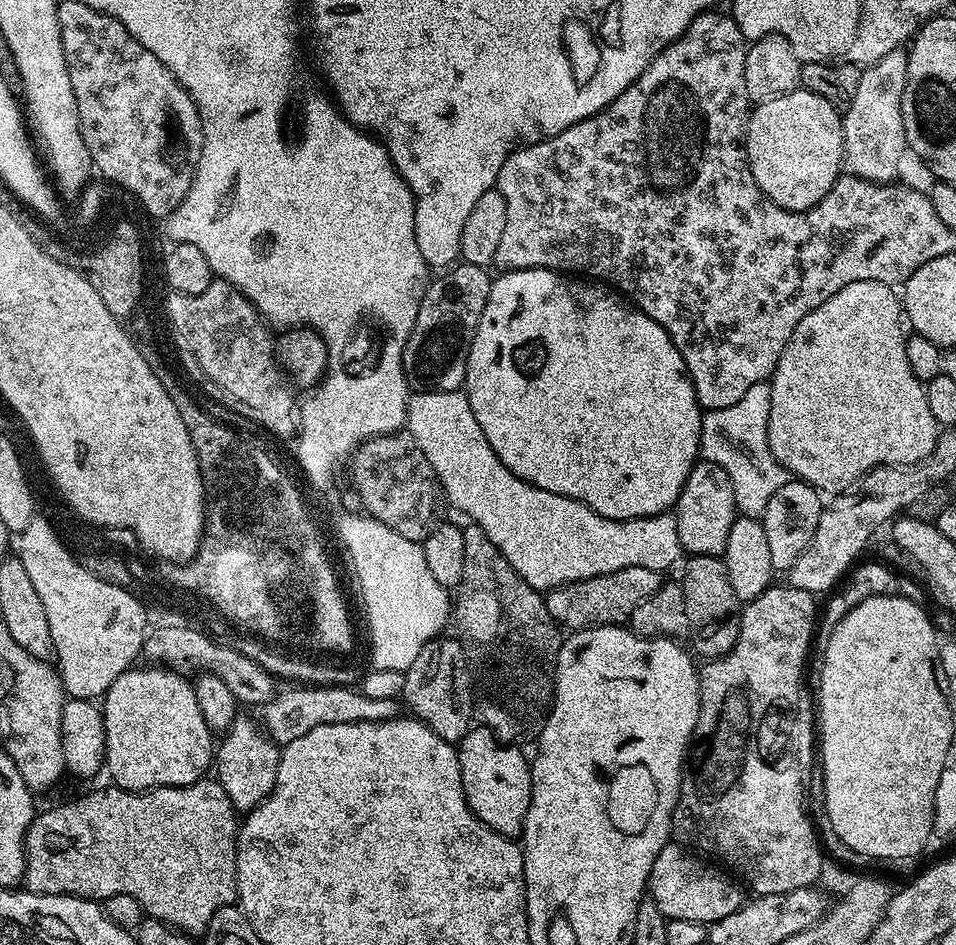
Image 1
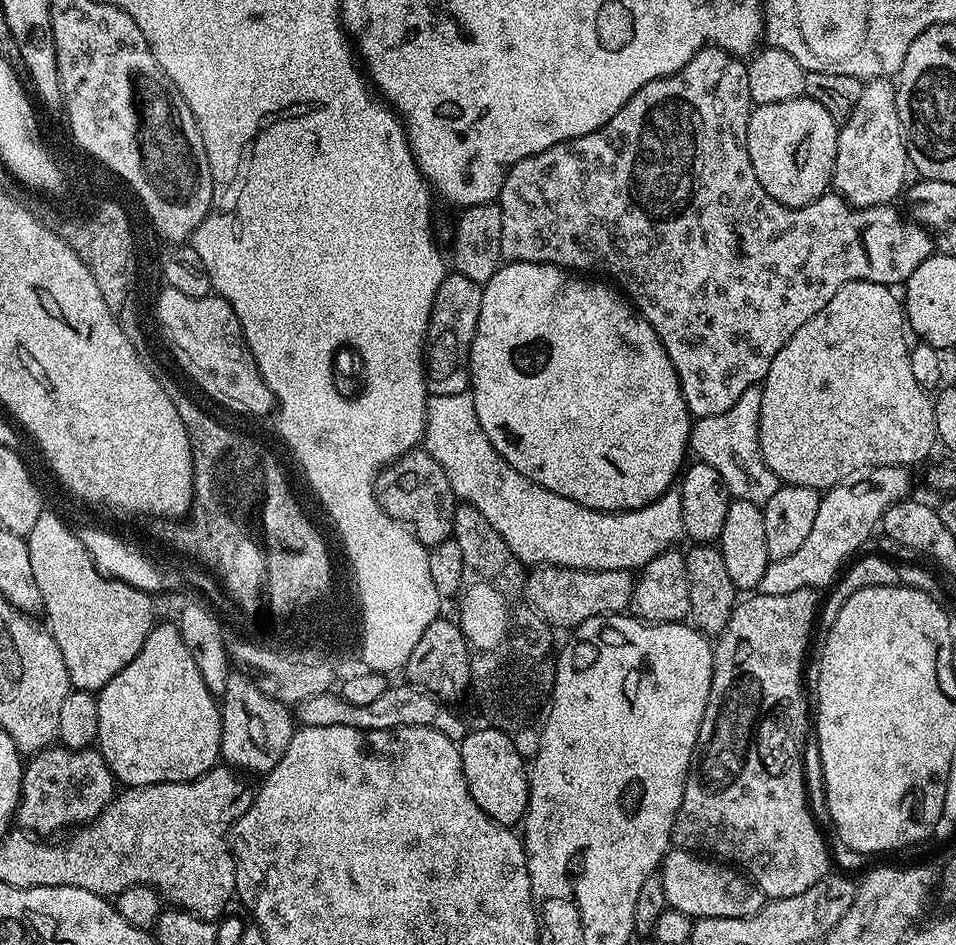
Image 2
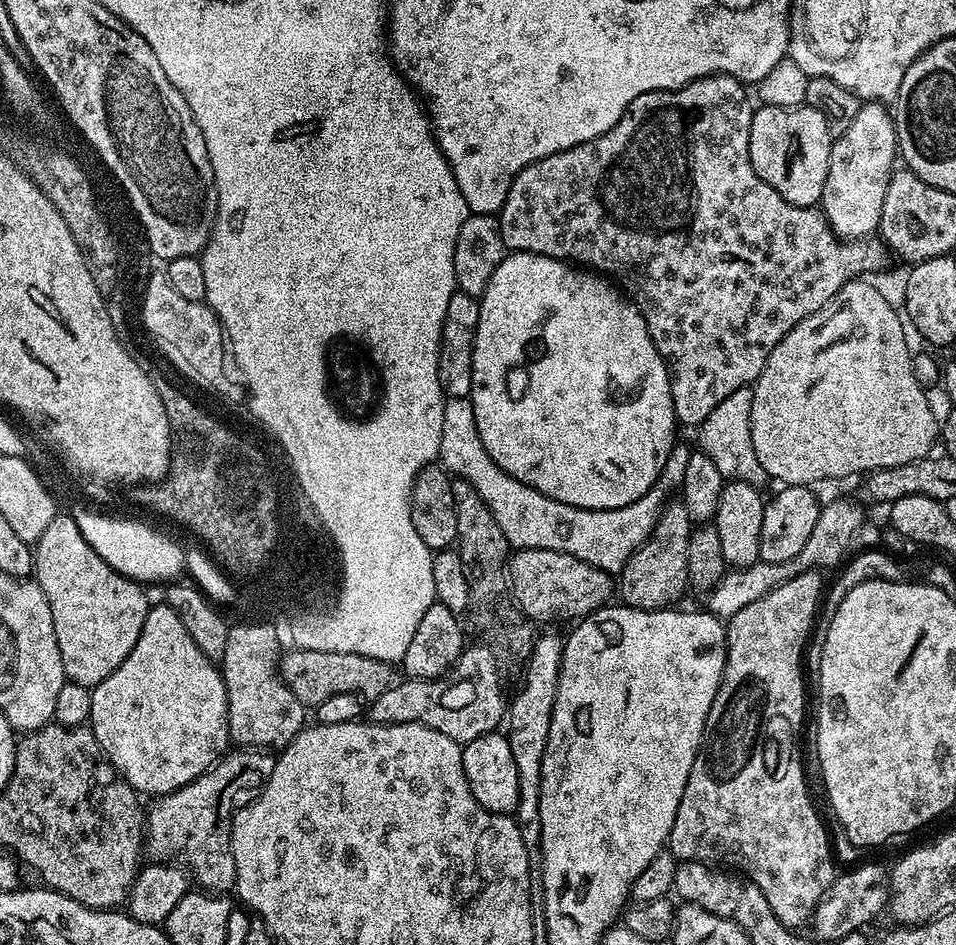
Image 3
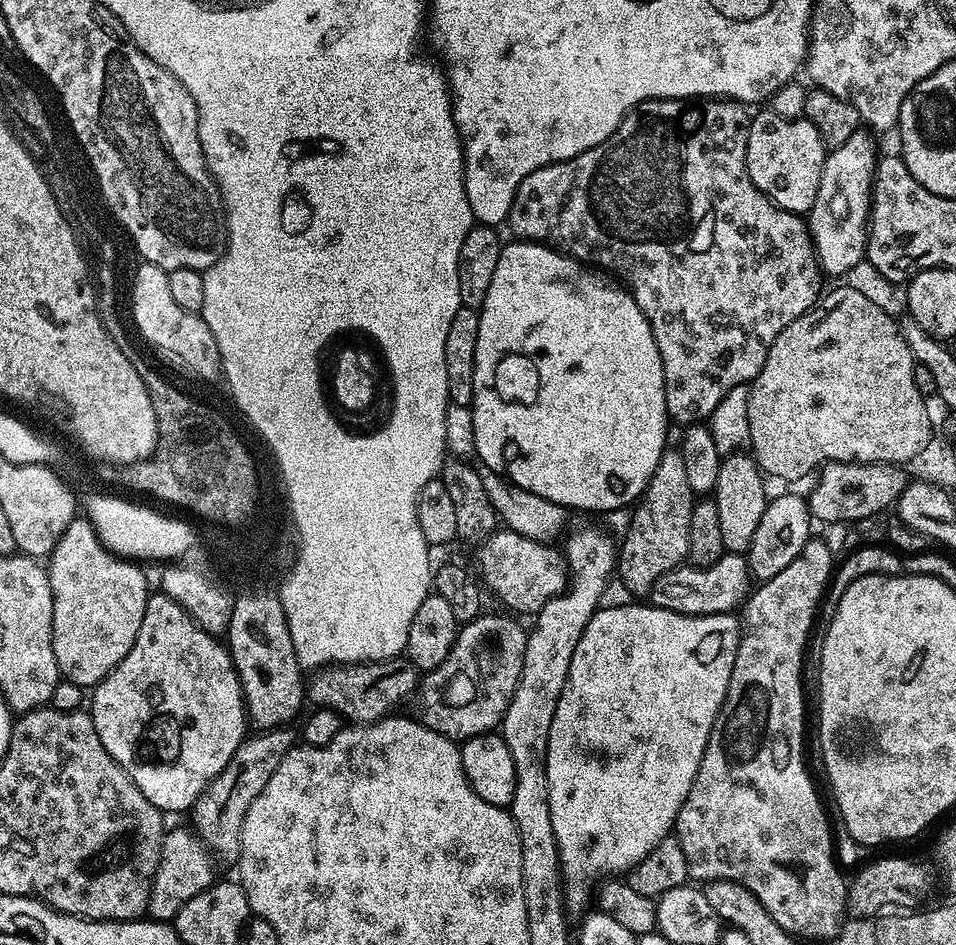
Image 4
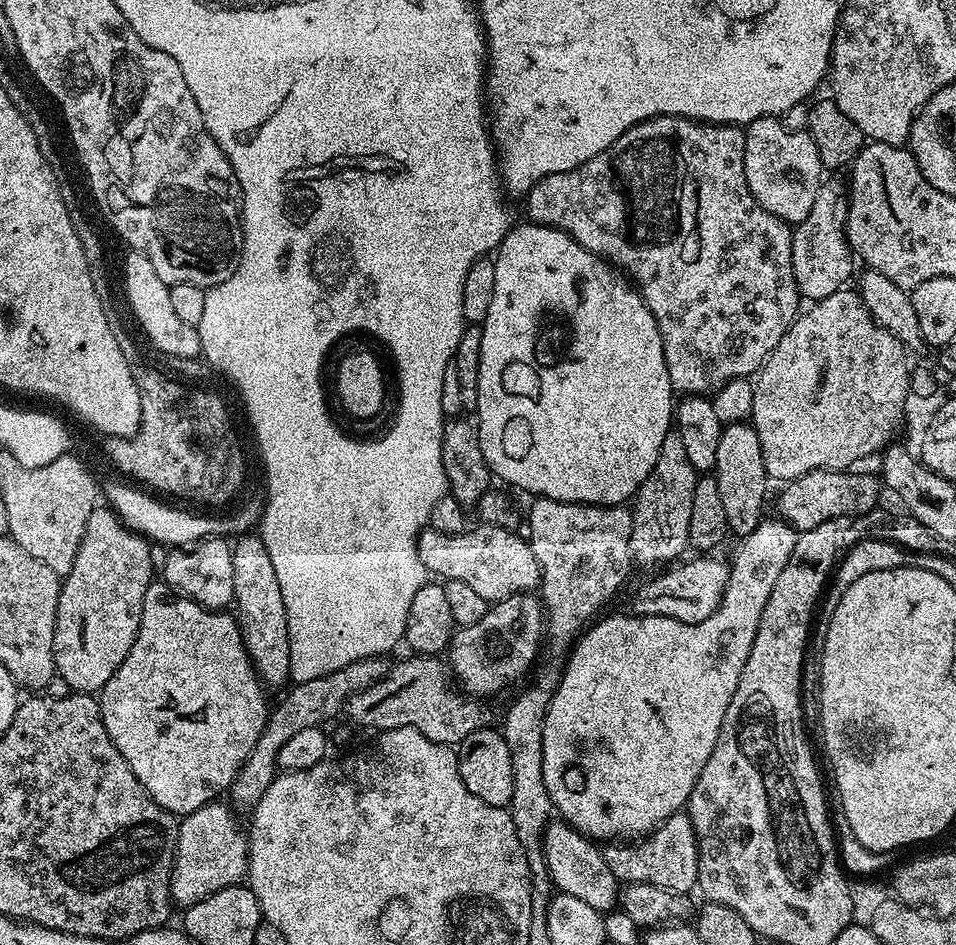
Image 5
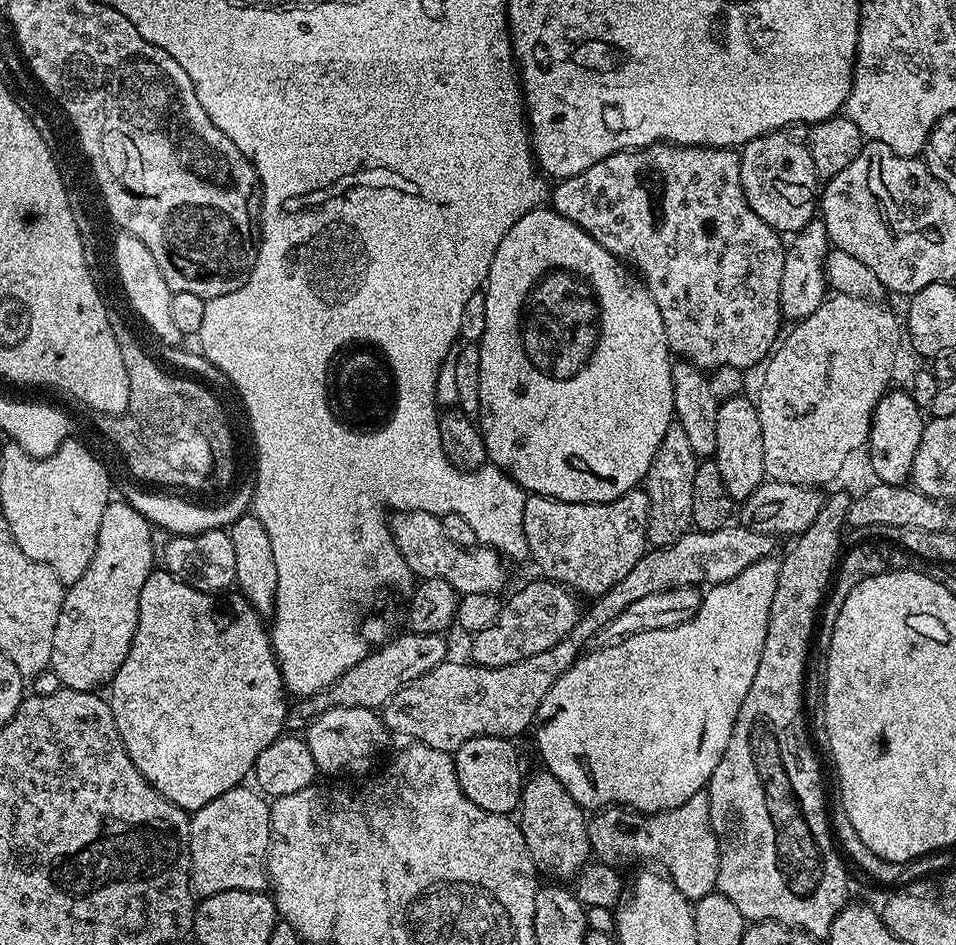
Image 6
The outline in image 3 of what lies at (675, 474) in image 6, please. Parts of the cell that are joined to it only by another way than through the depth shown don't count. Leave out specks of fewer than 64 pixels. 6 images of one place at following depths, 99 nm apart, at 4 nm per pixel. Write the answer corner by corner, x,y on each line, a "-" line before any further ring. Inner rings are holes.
682,502
665,504
660,518
649,539
626,562
618,573
618,596
630,608
658,610
673,607
676,599
690,588
688,579
687,552
694,522
688,508

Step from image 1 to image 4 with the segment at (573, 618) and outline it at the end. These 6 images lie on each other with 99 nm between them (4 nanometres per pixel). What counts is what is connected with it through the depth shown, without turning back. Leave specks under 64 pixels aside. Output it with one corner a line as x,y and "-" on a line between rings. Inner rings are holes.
497,530
476,552
476,564
480,567
478,576
483,587
487,591
489,588
508,607
505,609
516,614
540,612
550,598
568,587
568,566
563,555
532,536
535,535
520,530

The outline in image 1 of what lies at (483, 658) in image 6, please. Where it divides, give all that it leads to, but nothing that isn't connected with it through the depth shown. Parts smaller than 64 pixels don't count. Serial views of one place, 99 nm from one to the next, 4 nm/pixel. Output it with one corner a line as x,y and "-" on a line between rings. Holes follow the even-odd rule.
320,684
317,688
288,688
285,692
284,689
277,691
275,696
271,696
262,705
262,727
274,743
283,746
294,742
294,738
302,738
302,734
314,730
314,726
330,726
338,722
394,720
401,715
402,704
399,699
366,698
364,692
352,688
343,688
340,684

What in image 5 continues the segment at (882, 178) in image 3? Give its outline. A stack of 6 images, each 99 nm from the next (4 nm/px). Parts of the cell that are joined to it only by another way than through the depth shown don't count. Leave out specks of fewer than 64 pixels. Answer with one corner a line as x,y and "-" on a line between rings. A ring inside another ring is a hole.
825,179
818,190
818,198
814,198
814,206
810,206
810,214
802,218
800,224
792,228
792,273
796,288
805,301
815,302
822,298
830,298
830,294
841,291
844,284
852,276
852,260
854,253
848,247
848,238
844,234
844,223
848,220
848,202
845,185
836,180

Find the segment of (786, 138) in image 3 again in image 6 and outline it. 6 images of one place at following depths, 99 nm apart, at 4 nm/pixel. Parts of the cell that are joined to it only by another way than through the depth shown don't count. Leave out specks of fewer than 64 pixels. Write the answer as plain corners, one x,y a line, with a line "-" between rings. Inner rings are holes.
781,131
768,132
743,145
739,153
740,181
750,210
754,210
754,214
758,214
758,218
762,218
762,222
769,224
775,232
795,234
803,230
818,212
818,177
808,153
807,143
791,143
783,137

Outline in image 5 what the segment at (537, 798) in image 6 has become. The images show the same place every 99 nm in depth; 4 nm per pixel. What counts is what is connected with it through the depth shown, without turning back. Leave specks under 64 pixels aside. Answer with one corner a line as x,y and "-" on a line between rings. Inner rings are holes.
553,819
544,831
544,861
548,867
548,877
557,893
574,898
582,898
589,906
594,906
602,914
608,914
612,907
622,900
622,885
610,874
603,851
588,837
576,831
563,819

